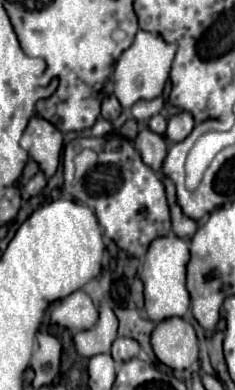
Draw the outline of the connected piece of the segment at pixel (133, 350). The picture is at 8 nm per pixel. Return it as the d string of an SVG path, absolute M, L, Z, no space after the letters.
M118 337L112 345L112 357L116 363L122 363L122 361L128 361L132 357L138 355L138 349L140 345L132 339L124 339L124 337Z

